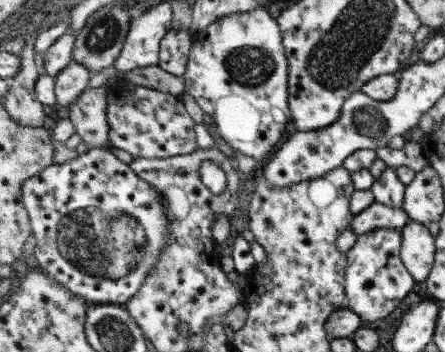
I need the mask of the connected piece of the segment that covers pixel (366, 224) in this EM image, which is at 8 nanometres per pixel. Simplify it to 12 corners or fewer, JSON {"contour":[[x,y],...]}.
{"contour":[[374,201],[349,226],[357,235],[382,227],[401,229],[401,207]]}

